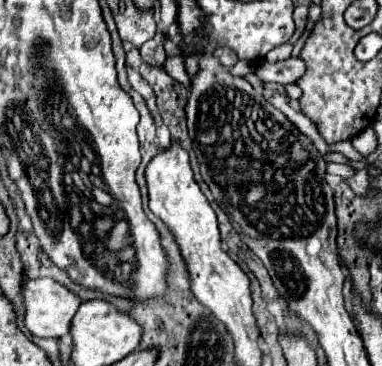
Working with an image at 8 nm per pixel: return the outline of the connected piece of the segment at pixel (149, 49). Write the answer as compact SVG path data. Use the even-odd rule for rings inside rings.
M154 37L152 41L146 41L144 47L140 47L140 53L144 57L144 61L152 67L164 67L164 61L166 61L166 51L162 47L162 43Z

